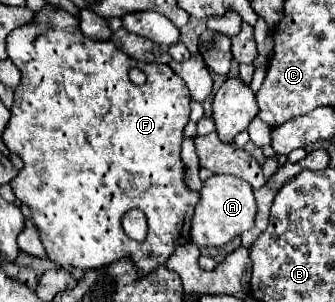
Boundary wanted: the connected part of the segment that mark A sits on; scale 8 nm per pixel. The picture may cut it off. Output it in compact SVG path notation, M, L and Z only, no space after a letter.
M211 176L203 182L199 190L199 202L195 206L193 224L191 224L191 240L197 246L223 246L233 240L241 232L249 230L255 220L255 198L253 188L235 176Z

